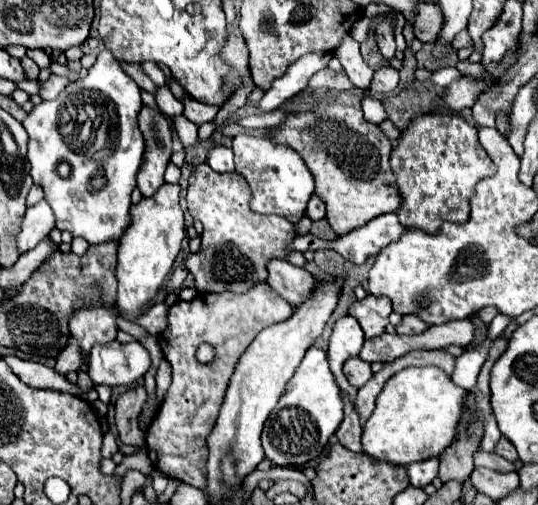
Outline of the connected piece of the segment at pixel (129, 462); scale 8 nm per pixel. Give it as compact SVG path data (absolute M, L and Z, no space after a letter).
M136 447L134 455L124 457L122 463L118 463L118 467L114 469L114 475L122 479L126 475L126 471L130 471L130 469L138 469L140 473L150 473L152 471L152 465L150 465L150 459L146 457L144 447Z

